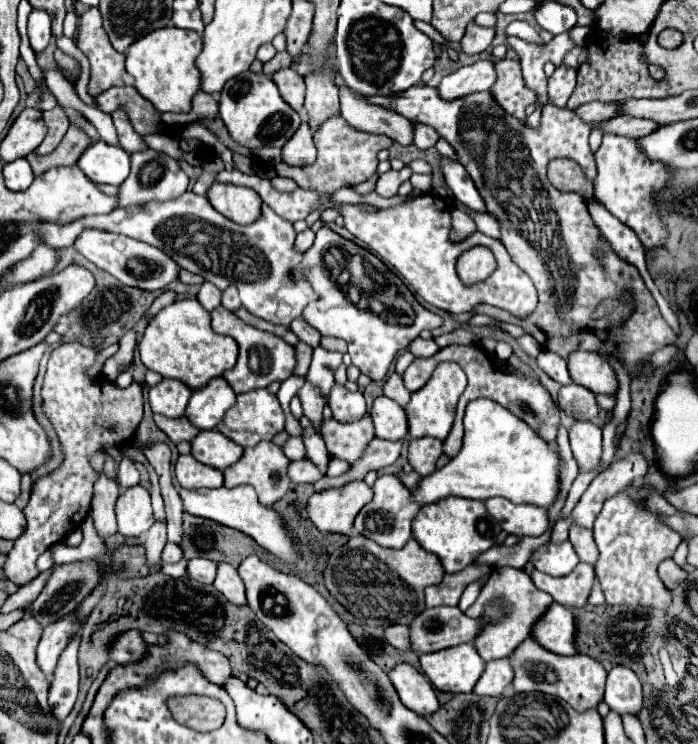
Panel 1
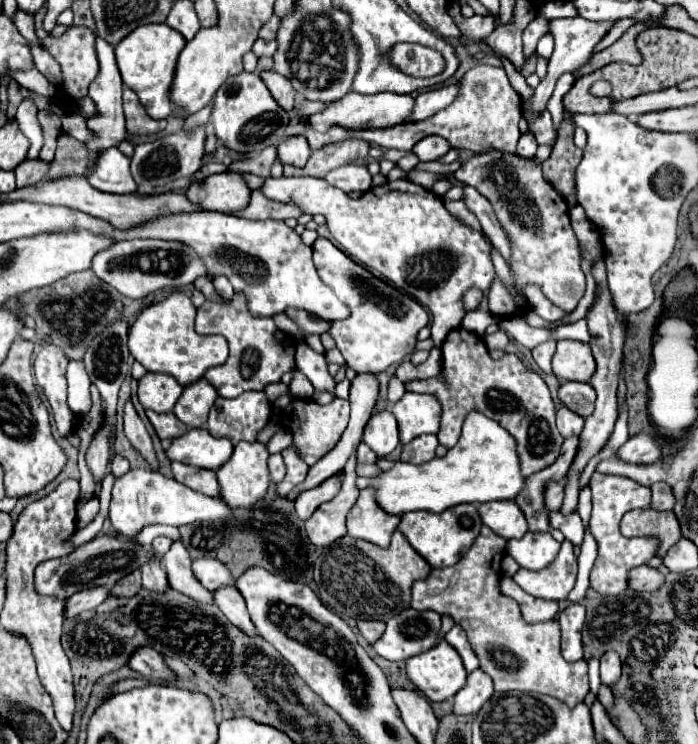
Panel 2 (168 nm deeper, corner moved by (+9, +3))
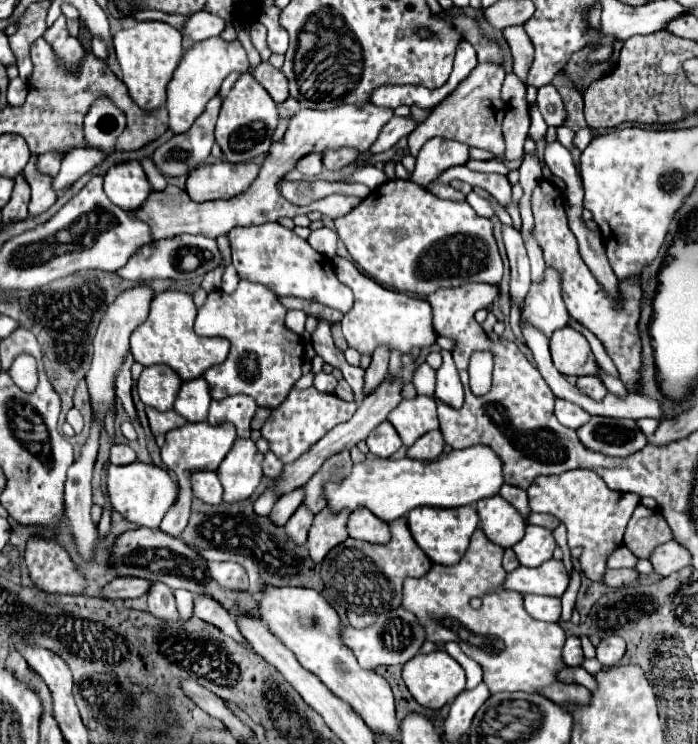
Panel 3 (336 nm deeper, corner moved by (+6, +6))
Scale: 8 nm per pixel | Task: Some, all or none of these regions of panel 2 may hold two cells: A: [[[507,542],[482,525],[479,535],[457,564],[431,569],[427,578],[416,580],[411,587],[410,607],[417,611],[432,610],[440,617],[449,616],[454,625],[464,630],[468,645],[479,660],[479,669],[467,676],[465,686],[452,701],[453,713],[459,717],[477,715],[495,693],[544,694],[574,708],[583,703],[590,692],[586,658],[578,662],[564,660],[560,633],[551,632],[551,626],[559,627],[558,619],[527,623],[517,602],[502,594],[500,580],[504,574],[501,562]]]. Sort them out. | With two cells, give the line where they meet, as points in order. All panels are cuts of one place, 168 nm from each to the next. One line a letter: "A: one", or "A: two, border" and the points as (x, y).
A: two, border (479, 669), (490, 678), (494, 693)

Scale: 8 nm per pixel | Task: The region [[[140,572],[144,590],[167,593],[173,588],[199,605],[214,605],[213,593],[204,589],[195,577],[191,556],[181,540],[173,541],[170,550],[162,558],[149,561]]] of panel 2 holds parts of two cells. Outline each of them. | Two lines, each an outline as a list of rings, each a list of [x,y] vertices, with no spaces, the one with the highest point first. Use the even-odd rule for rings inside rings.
[[[173,541],[173,545],[160,558],[173,590],[192,598],[199,605],[214,605],[213,593],[204,589],[201,582],[195,577],[192,569],[192,559],[183,546],[182,541]]]
[[[161,559],[149,561],[142,566],[140,572],[142,572],[142,589],[152,593],[167,593],[167,590],[170,590],[167,570],[163,567]]]

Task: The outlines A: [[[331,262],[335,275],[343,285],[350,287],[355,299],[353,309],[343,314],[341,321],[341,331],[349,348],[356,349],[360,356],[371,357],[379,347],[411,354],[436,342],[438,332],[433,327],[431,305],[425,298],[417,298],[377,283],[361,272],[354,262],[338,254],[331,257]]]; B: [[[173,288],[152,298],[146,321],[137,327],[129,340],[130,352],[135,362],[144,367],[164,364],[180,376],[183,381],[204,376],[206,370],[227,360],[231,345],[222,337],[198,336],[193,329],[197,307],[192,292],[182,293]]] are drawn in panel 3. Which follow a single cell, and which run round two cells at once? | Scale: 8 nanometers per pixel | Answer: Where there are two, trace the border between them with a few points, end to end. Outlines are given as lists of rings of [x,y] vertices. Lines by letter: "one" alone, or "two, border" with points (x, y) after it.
A: one
B: one

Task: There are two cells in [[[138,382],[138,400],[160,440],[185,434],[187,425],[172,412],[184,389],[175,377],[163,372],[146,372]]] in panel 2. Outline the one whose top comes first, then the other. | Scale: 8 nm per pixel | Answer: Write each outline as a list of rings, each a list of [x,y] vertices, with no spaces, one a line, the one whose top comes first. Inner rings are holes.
[[[146,372],[138,382],[141,406],[157,413],[171,412],[184,389],[175,377],[163,372]]]
[[[146,409],[146,415],[160,440],[165,440],[166,438],[175,439],[187,432],[187,425],[180,422],[172,411],[157,413]]]

